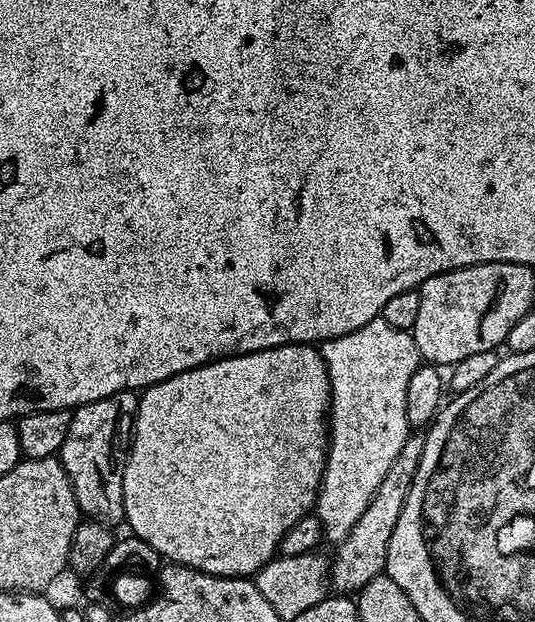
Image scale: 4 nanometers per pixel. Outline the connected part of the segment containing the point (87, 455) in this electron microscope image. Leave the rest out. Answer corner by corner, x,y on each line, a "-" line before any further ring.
123,390
72,411
70,432
66,432
58,457
72,485
80,513
89,519
116,524
124,517
122,480
124,466
128,463
137,401
133,391

